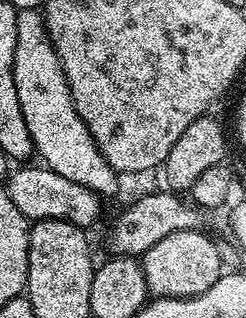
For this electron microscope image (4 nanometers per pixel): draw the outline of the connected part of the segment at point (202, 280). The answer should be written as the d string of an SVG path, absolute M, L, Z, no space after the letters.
M197 230L195 232L179 232L178 234L170 234L166 238L162 238L162 242L156 243L154 246L150 246L150 250L146 250L142 257L142 263L144 266L144 273L146 274L146 282L148 283L148 291L153 297L167 298L170 300L184 300L188 296L201 296L206 290L210 290L210 286L214 286L214 282L218 282L222 275L222 261L221 261L221 245L216 245L210 237L207 236L207 231Z

